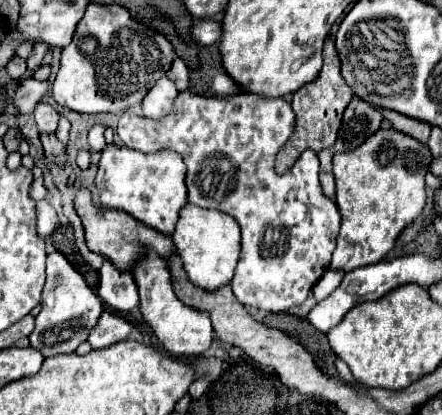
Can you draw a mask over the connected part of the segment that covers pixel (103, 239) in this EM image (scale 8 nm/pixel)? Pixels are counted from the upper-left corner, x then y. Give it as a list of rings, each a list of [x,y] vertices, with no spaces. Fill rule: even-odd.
[[[81,189],[75,195],[73,205],[75,205],[77,215],[81,217],[83,231],[85,231],[85,243],[87,243],[89,251],[99,253],[103,259],[111,261],[119,271],[129,271],[131,265],[135,263],[135,259],[139,259],[147,247],[155,249],[163,259],[169,259],[171,253],[175,251],[171,237],[159,235],[159,231],[155,231],[151,227],[143,227],[143,223],[139,223],[137,219],[131,219],[131,215],[127,215],[125,211],[95,207],[89,189]]]

